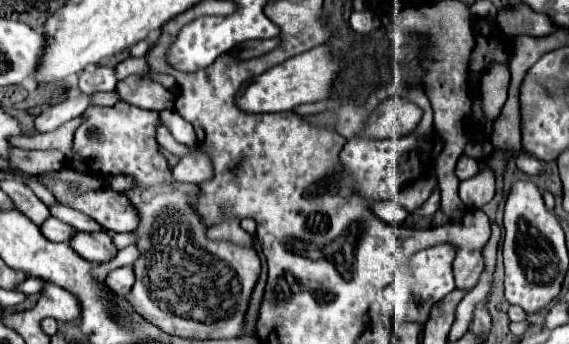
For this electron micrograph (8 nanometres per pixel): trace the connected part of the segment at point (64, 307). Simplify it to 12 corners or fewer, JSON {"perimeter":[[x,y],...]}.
{"perimeter":[[46,283],[38,305],[28,311],[34,325],[44,317],[74,321],[78,301]]}

